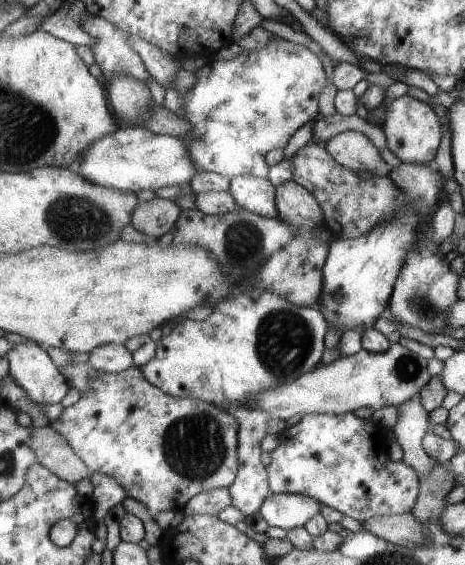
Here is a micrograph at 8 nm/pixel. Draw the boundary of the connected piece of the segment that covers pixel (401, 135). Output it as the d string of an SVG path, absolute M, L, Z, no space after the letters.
M407 94L395 99L388 108L388 119L384 123L384 128L388 135L389 148L405 164L409 162L431 165L440 154L444 143L445 131L443 131L441 117L430 104L415 99L415 95Z

